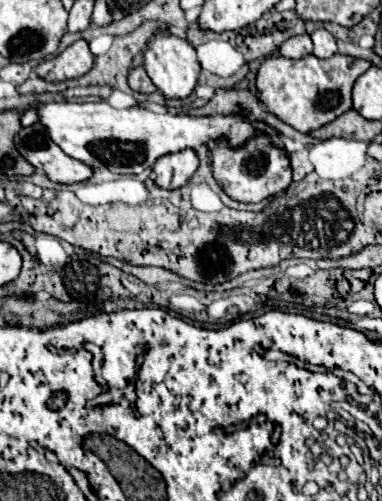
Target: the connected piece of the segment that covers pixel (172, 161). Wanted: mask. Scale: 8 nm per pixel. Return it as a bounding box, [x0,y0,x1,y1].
[153,148,199,190]

